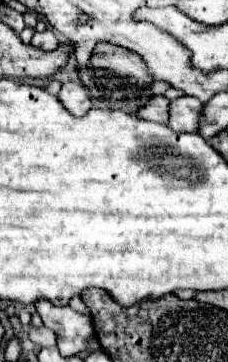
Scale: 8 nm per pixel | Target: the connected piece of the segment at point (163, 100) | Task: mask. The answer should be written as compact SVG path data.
M163 95L153 97L143 109L139 109L137 117L155 121L155 123L167 123L169 121L169 99Z

